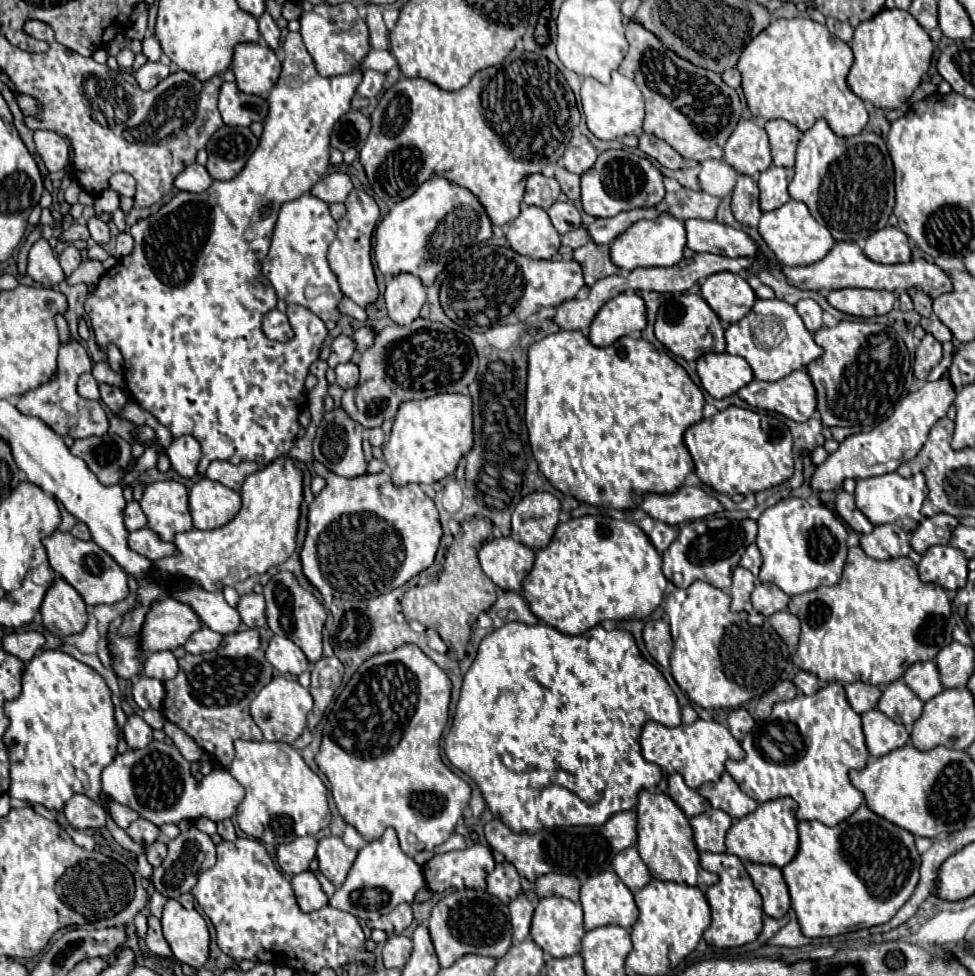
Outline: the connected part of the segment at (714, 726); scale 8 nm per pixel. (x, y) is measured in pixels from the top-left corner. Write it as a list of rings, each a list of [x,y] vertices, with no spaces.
[[[697,719],[691,725],[679,725],[675,729],[669,729],[655,721],[647,721],[643,725],[639,743],[641,743],[641,753],[647,761],[657,763],[667,773],[683,775],[685,783],[691,789],[699,789],[703,783],[709,783],[709,781],[719,781],[719,777],[725,771],[727,759],[745,757],[741,743],[729,733],[725,725],[717,721],[703,721],[703,719]]]

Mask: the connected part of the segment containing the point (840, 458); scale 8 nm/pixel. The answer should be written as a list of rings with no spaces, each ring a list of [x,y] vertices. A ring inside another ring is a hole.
[[[941,377],[935,383],[925,383],[921,389],[909,393],[895,407],[893,415],[881,421],[873,431],[849,435],[843,443],[839,443],[839,449],[829,453],[829,457],[821,465],[817,465],[809,481],[811,489],[817,493],[837,491],[845,479],[867,479],[897,471],[897,467],[903,461],[909,461],[919,453],[919,449],[927,439],[929,429],[935,425],[935,421],[945,417],[953,399],[955,399],[955,389],[947,377]]]

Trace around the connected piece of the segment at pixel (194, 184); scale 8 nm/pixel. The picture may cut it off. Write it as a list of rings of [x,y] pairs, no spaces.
[[[199,163],[189,165],[177,179],[175,179],[175,187],[179,191],[189,191],[189,193],[203,193],[205,189],[209,189],[209,185],[213,183],[211,175],[207,173],[207,169]]]

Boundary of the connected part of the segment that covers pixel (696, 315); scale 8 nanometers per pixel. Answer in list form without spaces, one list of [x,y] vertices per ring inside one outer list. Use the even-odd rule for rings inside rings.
[[[673,295],[663,301],[655,321],[655,337],[677,357],[685,361],[697,361],[707,353],[723,353],[725,351],[725,329],[717,317],[717,313],[707,305],[701,295]]]

